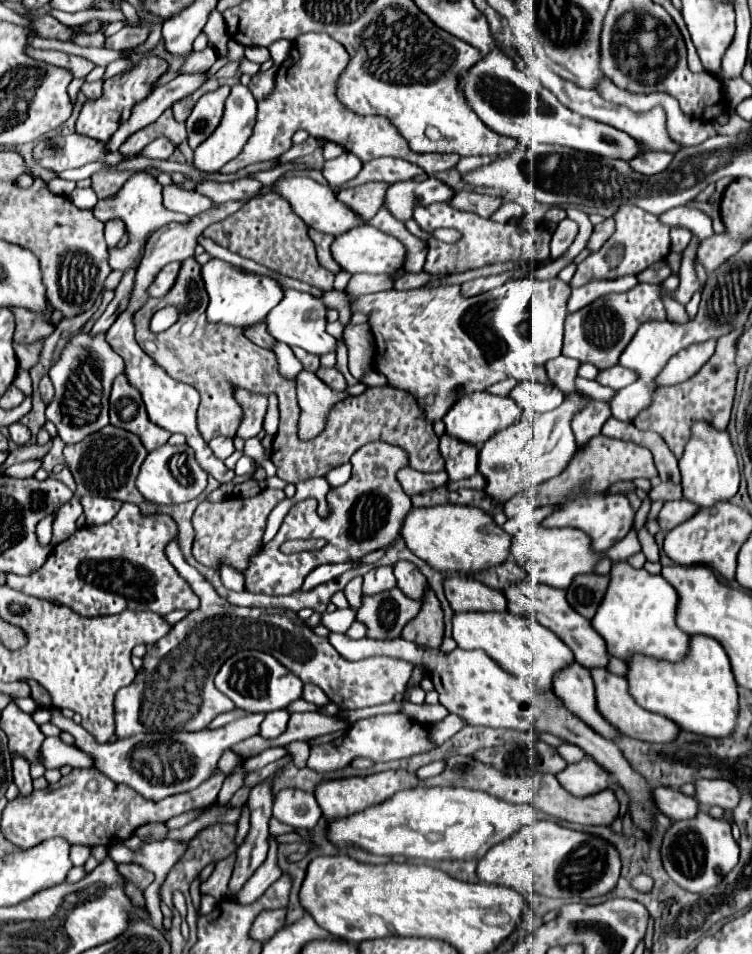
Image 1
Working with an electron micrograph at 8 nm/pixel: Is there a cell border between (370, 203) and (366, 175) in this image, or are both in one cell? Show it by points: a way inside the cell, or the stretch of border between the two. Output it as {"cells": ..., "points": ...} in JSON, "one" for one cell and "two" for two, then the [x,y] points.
{"cells":"two","points":[[336,194],[341,192],[341,190],[356,188],[357,186],[368,184],[369,182],[386,182],[390,185]]}

